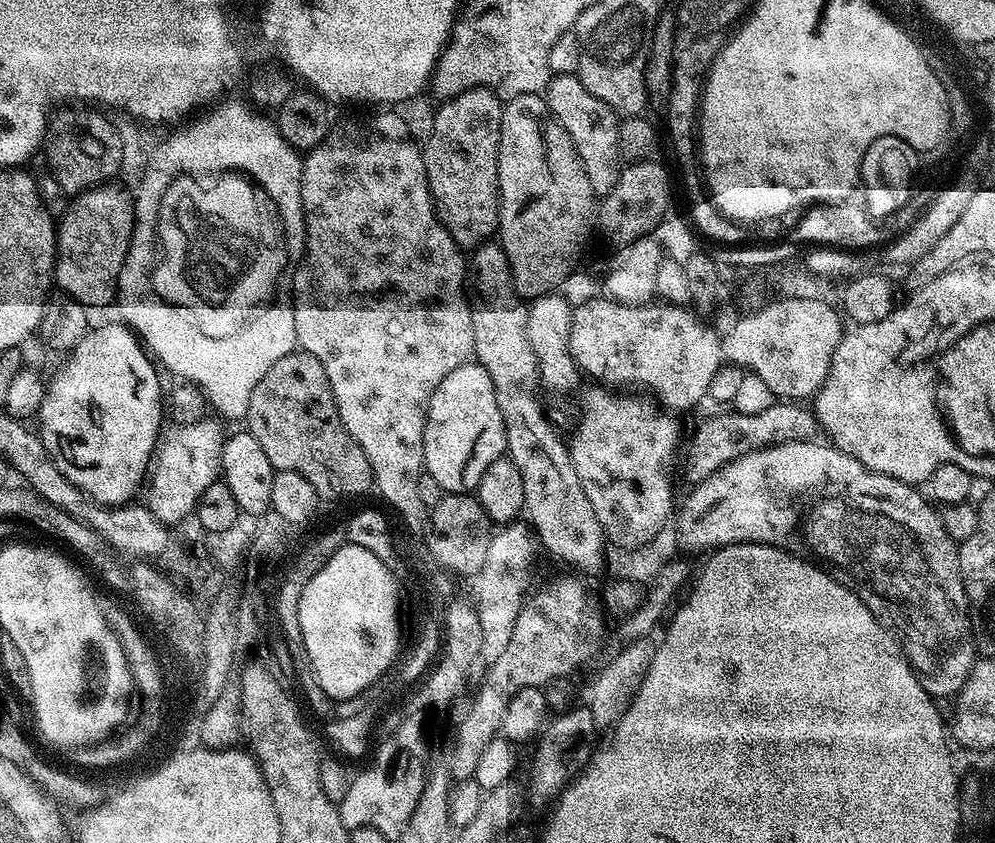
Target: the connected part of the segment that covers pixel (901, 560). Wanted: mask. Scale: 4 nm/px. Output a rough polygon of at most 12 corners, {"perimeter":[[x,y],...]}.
{"perimeter":[[811,439],[679,505],[679,547],[811,558],[929,696],[978,653],[958,544],[919,487]]}

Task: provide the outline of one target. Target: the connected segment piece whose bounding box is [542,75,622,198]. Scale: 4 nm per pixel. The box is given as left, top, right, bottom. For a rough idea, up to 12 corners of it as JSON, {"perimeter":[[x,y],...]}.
{"perimeter":[[553,76],[542,95],[566,130],[593,193],[622,167],[621,117],[582,86]]}

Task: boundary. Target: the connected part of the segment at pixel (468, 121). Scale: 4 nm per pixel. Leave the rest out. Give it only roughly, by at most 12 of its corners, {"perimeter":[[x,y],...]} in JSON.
{"perimeter":[[501,97],[443,101],[422,144],[436,217],[461,250],[500,226]]}

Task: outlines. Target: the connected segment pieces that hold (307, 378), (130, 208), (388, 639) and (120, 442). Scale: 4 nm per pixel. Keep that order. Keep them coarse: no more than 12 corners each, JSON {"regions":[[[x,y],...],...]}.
{"regions":[[[294,350],[250,394],[246,431],[321,501],[373,491],[330,378]],[[115,183],[59,217],[54,284],[89,310],[115,301],[136,227]],[[348,542],[298,605],[318,686],[352,700],[397,663],[401,589]],[[89,327],[38,435],[85,497],[127,505],[158,448],[157,365]]]}

